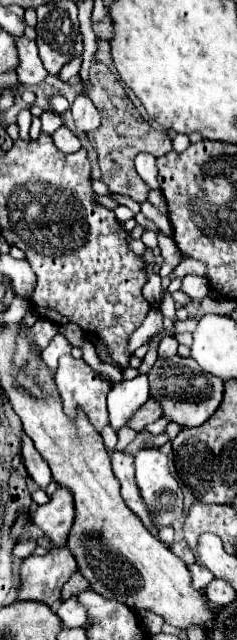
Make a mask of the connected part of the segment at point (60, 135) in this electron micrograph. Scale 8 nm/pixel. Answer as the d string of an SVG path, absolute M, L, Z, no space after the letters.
M65 124L53 134L53 142L55 142L55 146L61 150L61 152L77 152L79 148L81 148L81 142L79 142L79 138L75 136L75 134L71 134L67 128L65 128Z

